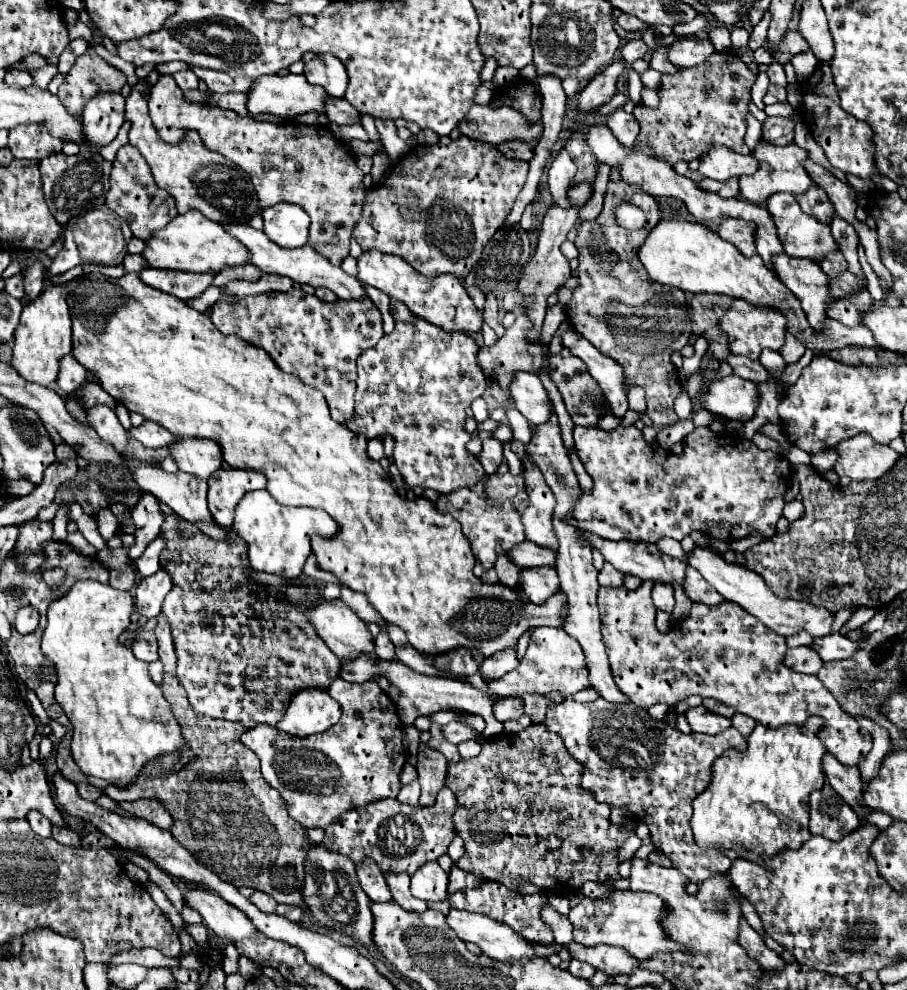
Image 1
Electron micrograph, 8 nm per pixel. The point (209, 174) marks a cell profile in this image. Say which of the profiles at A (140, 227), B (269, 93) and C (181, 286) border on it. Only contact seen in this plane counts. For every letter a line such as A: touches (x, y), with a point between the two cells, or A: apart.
A: touches (152, 176)
B: apart
C: apart

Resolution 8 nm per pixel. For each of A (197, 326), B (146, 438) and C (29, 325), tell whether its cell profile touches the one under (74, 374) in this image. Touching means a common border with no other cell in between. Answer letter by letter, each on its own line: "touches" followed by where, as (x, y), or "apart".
A: touches (81, 364)
B: apart
C: touches (59, 364)

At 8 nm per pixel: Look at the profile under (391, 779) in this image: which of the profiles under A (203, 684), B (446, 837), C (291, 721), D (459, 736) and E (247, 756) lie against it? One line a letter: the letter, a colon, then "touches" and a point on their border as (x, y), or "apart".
A: touches (262, 724)
B: touches (357, 808)
C: touches (319, 732)
D: apart
E: touches (268, 783)

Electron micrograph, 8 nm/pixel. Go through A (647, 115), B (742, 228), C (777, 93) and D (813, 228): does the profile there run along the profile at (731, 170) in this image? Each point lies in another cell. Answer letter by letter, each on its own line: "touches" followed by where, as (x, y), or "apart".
A: touches (723, 145)
B: apart
C: apart
D: apart

